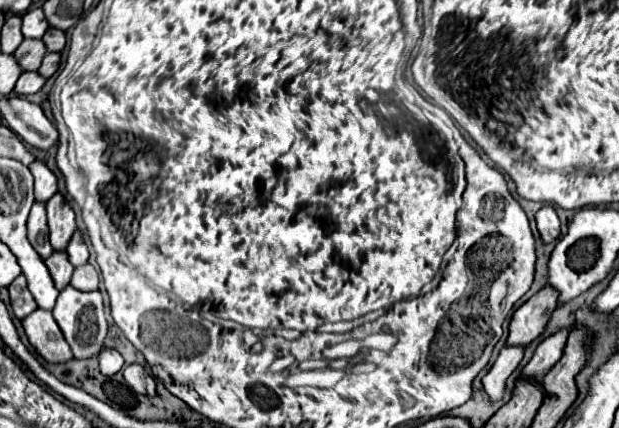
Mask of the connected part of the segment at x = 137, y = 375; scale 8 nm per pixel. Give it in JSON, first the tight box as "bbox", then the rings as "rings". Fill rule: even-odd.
{"bbox":[123,364,155,396],"rings":[[[139,364],[125,366],[123,376],[125,376],[127,386],[129,386],[133,392],[143,394],[143,396],[155,396],[155,380],[143,370],[143,366],[139,366]]]}

